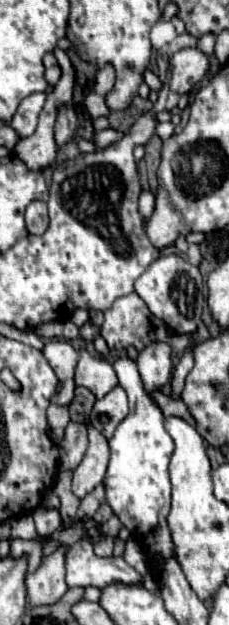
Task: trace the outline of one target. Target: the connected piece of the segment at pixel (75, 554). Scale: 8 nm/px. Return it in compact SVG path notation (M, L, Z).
M81 539L79 543L71 545L65 555L67 565L67 585L95 585L95 587L107 587L113 583L123 585L143 585L143 575L127 565L123 557L97 557L93 553L93 545L87 539Z

